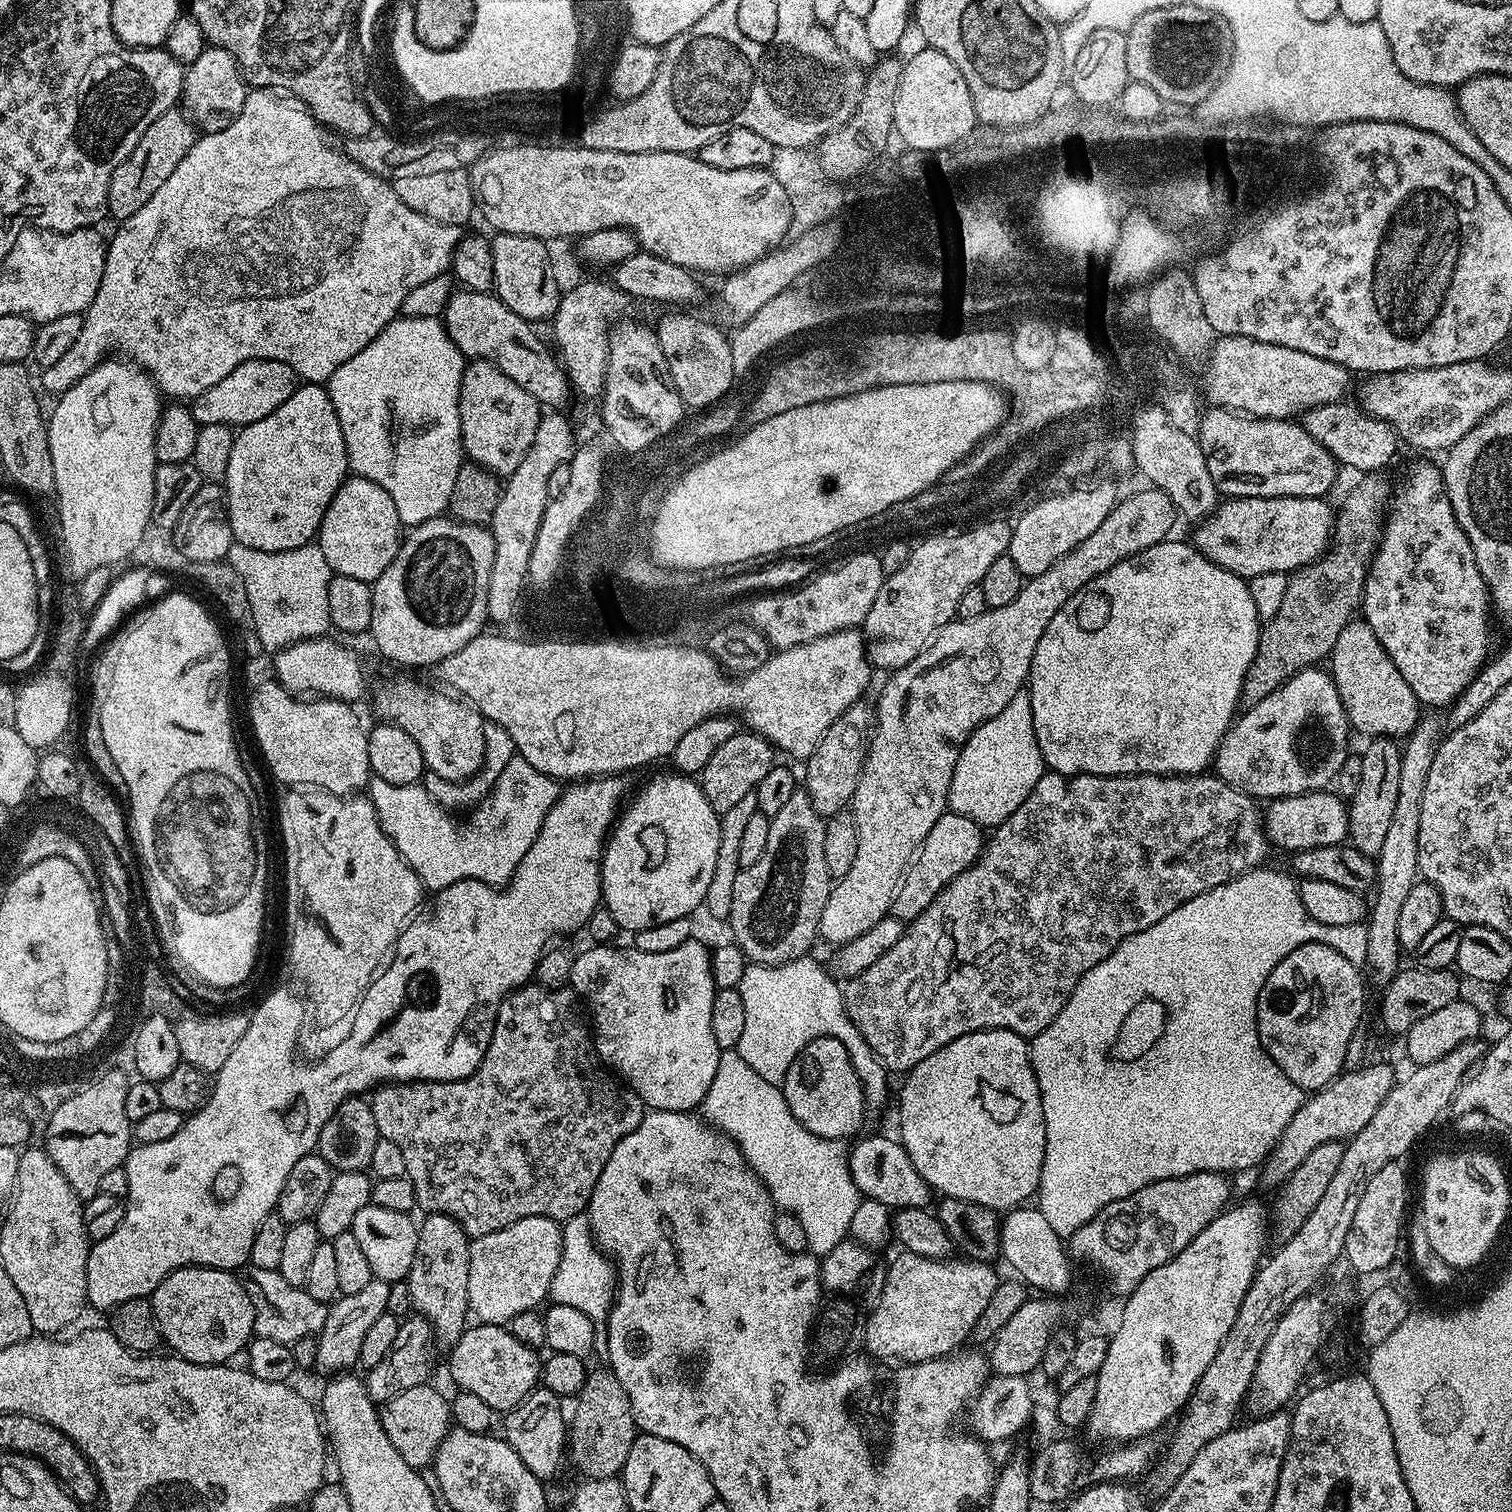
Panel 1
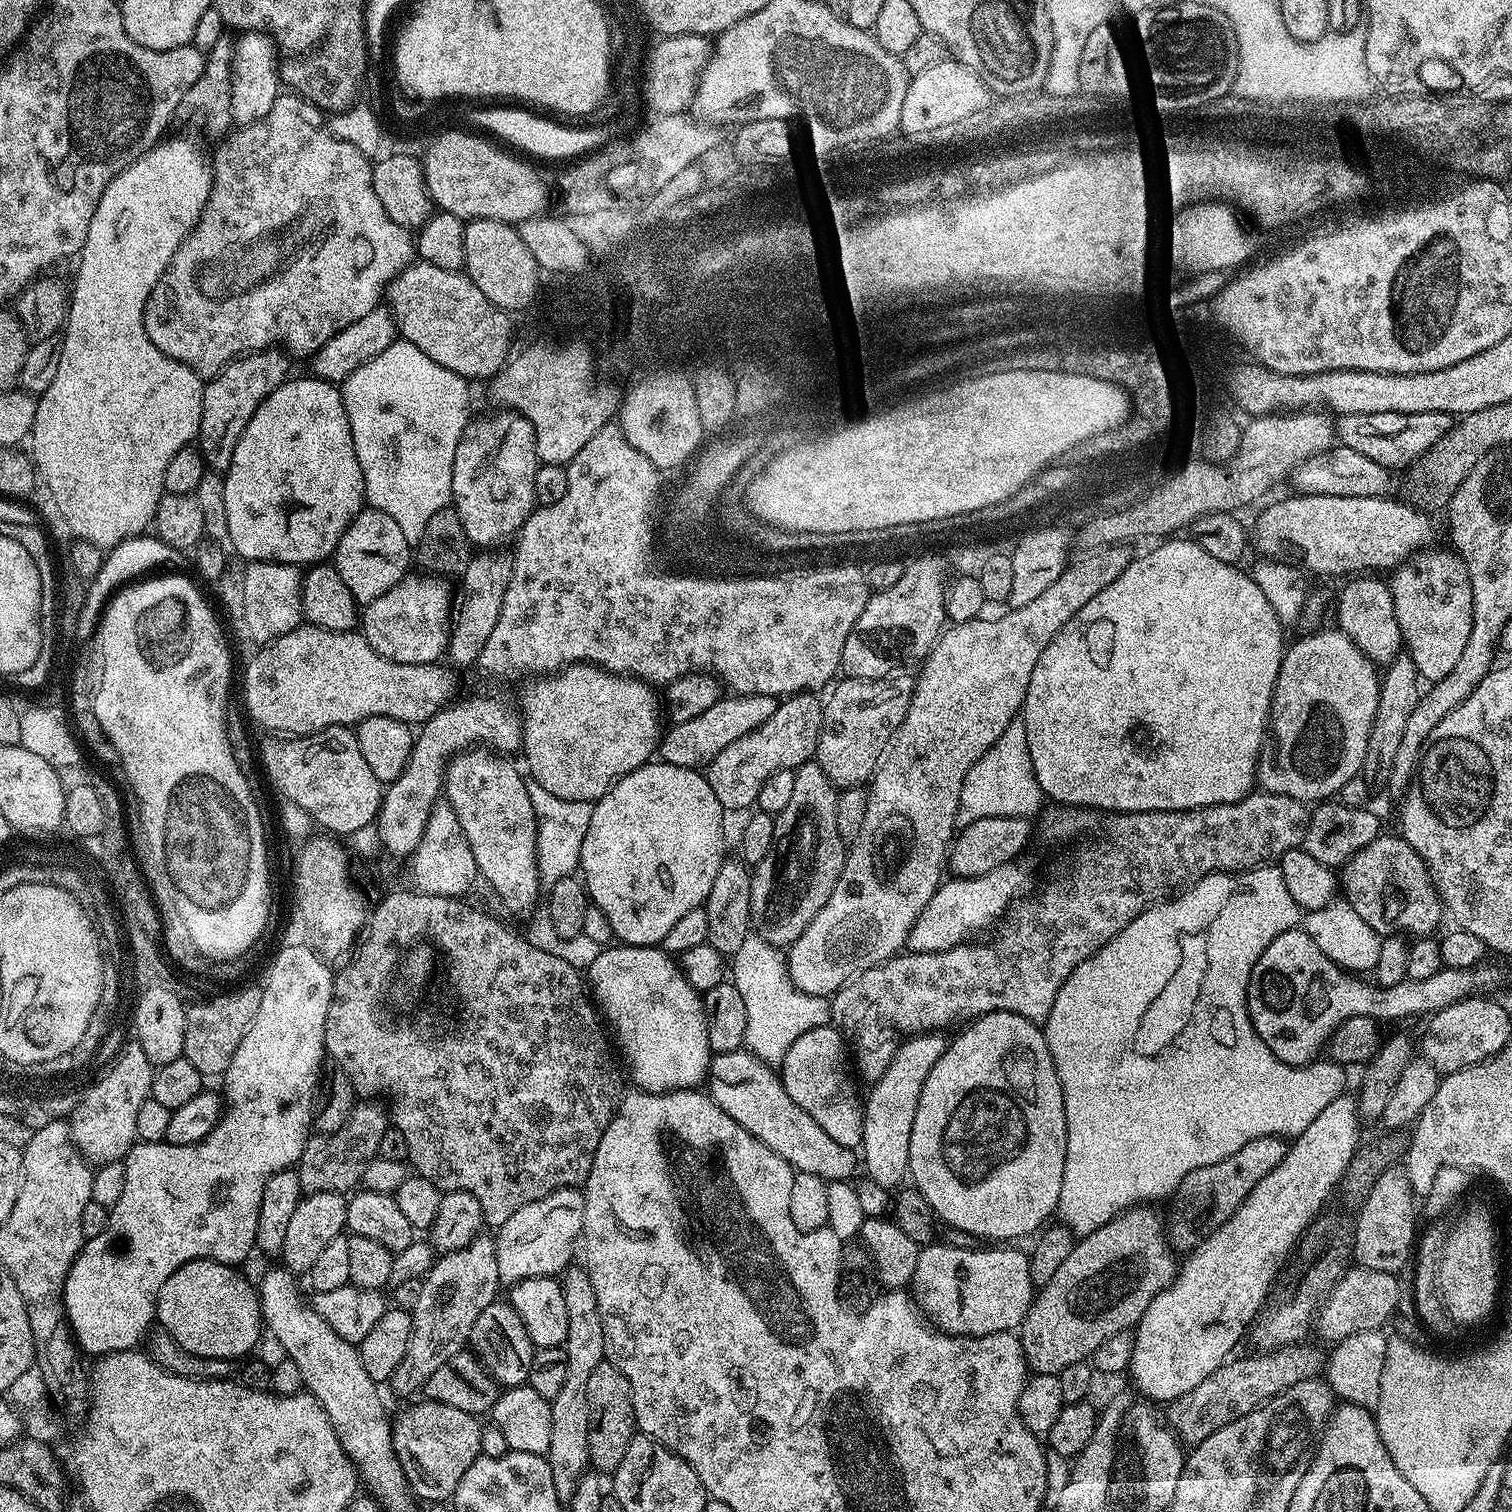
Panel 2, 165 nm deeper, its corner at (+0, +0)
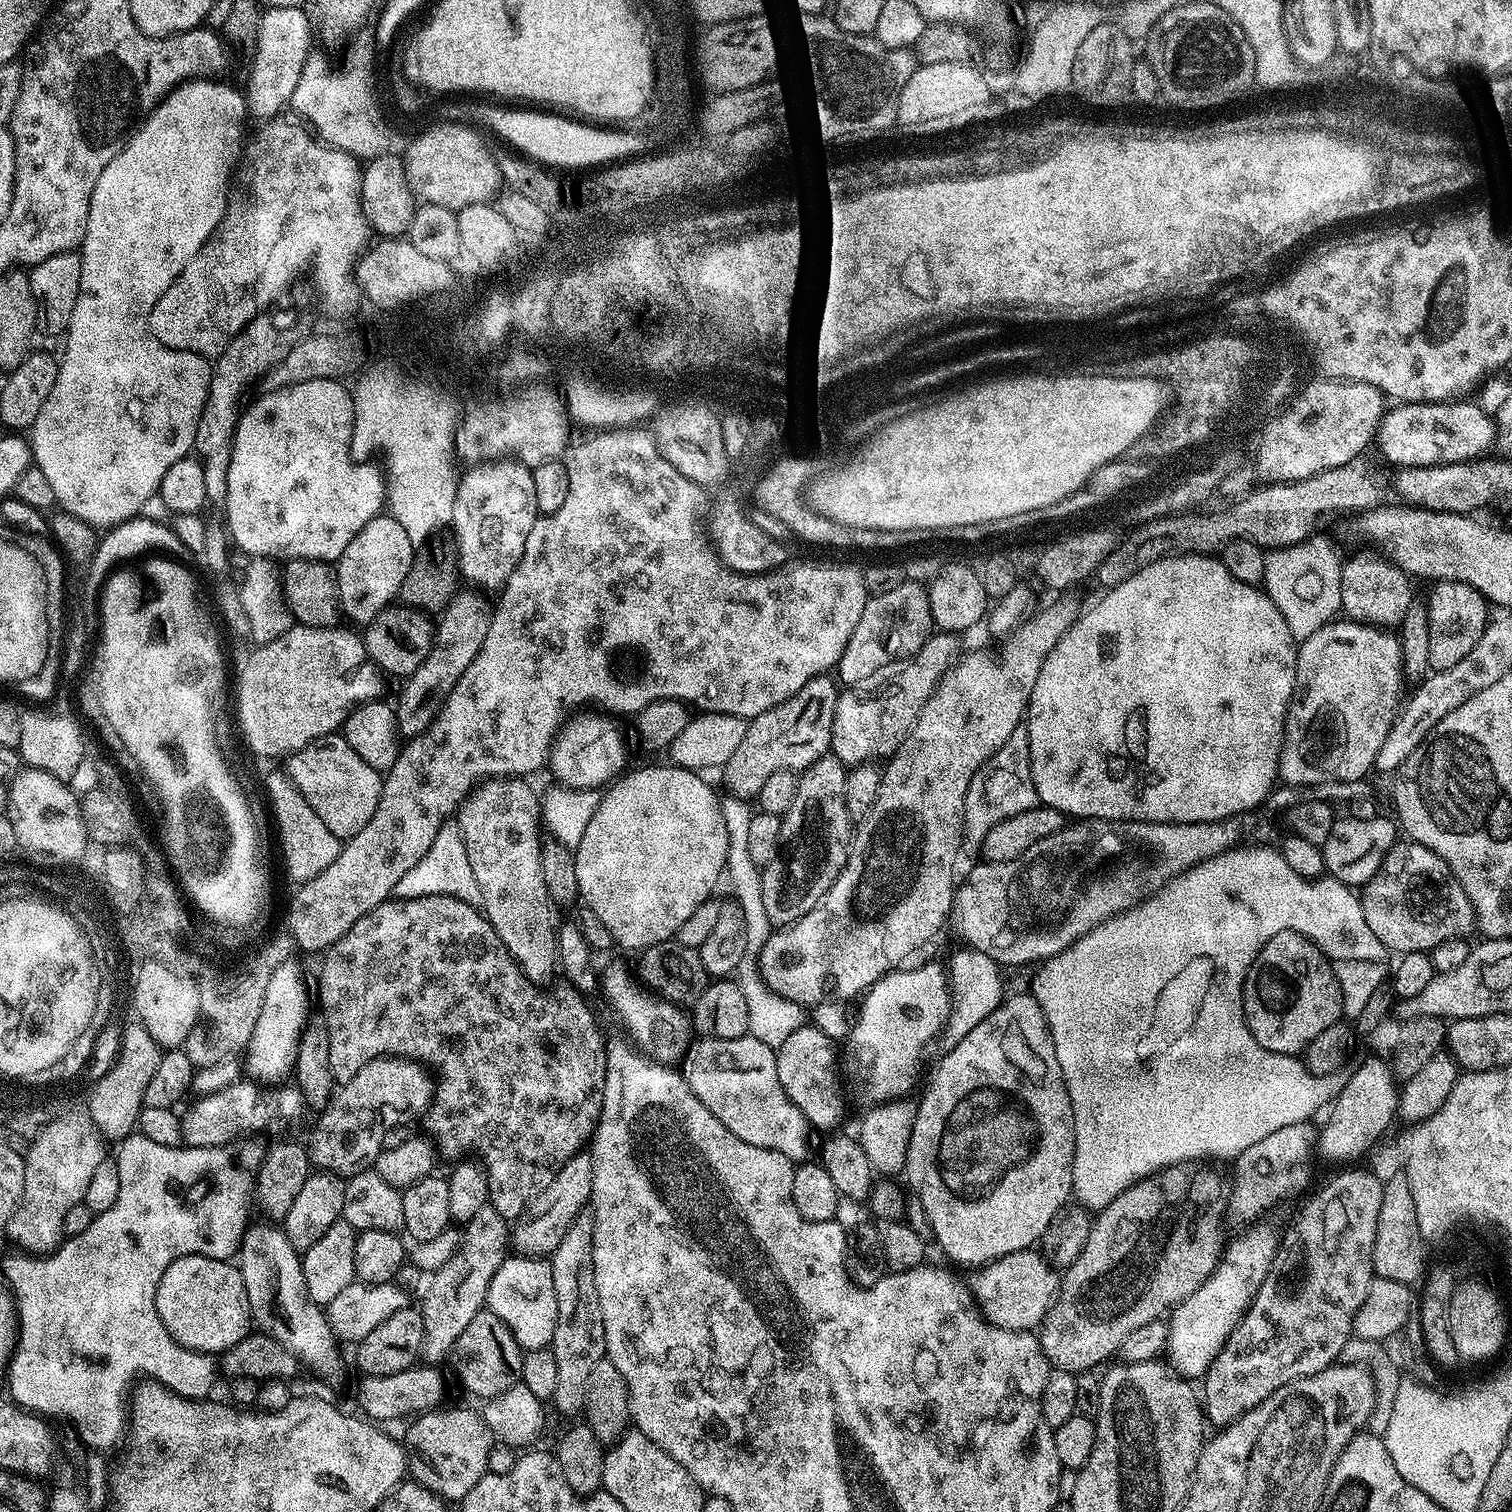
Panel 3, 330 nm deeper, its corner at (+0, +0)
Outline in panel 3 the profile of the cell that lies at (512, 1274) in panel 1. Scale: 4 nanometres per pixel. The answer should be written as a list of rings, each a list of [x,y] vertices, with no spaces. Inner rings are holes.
[[[581,1150],[574,1158],[570,1158],[570,1162],[566,1162],[566,1166],[562,1166],[562,1170],[558,1170],[554,1182],[550,1182],[547,1190],[532,1201],[530,1215],[515,1225],[515,1251],[526,1256],[547,1257],[558,1246],[558,1242],[562,1242],[566,1230],[575,1222],[577,1216],[589,1207],[591,1198],[592,1153],[588,1150]]]

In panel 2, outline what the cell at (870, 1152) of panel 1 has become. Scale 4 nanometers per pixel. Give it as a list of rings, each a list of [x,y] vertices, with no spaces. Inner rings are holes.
[[[751,1052],[715,1053],[708,1066],[706,1092],[715,1104],[730,1114],[730,1118],[734,1118],[734,1122],[738,1122],[738,1126],[754,1134],[758,1142],[770,1146],[770,1150],[792,1165],[796,1172],[814,1174],[825,1182],[848,1182],[853,1179],[851,1176],[856,1168],[858,1172],[853,1149],[842,1146],[842,1142],[834,1142],[834,1138],[830,1138],[790,1094],[786,1094],[779,1075]]]

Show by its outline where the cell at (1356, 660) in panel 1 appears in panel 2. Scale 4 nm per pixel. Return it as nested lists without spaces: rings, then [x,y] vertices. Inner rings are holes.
[[[1352,578],[1340,592],[1340,601],[1336,604],[1336,616],[1340,619],[1339,631],[1345,632],[1358,651],[1373,662],[1390,662],[1394,657],[1401,655],[1402,641],[1400,639],[1400,627],[1394,618],[1394,602],[1392,590],[1387,583],[1380,580],[1368,580],[1372,578]]]

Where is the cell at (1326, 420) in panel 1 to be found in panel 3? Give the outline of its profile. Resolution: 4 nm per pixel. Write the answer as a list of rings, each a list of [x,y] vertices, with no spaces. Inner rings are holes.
[[[1445,402],[1443,404],[1402,404],[1397,403],[1385,411],[1376,432],[1375,447],[1380,447],[1385,458],[1400,468],[1429,468],[1439,464],[1464,464],[1489,455],[1497,443],[1496,422],[1476,404],[1468,402]]]

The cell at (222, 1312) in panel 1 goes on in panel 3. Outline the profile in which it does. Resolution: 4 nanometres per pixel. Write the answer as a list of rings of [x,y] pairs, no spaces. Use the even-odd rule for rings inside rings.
[[[183,1256],[166,1266],[156,1291],[156,1313],[174,1342],[195,1352],[229,1352],[254,1328],[246,1282],[242,1282],[239,1267],[209,1256]]]

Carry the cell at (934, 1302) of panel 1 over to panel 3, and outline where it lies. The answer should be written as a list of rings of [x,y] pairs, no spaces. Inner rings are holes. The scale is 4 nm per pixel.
[[[1023,1248],[993,1260],[973,1276],[976,1277],[970,1280],[972,1295],[976,1297],[984,1316],[994,1326],[1011,1332],[1039,1329],[1060,1290],[1061,1273],[1049,1264],[1043,1251],[1032,1248]]]

